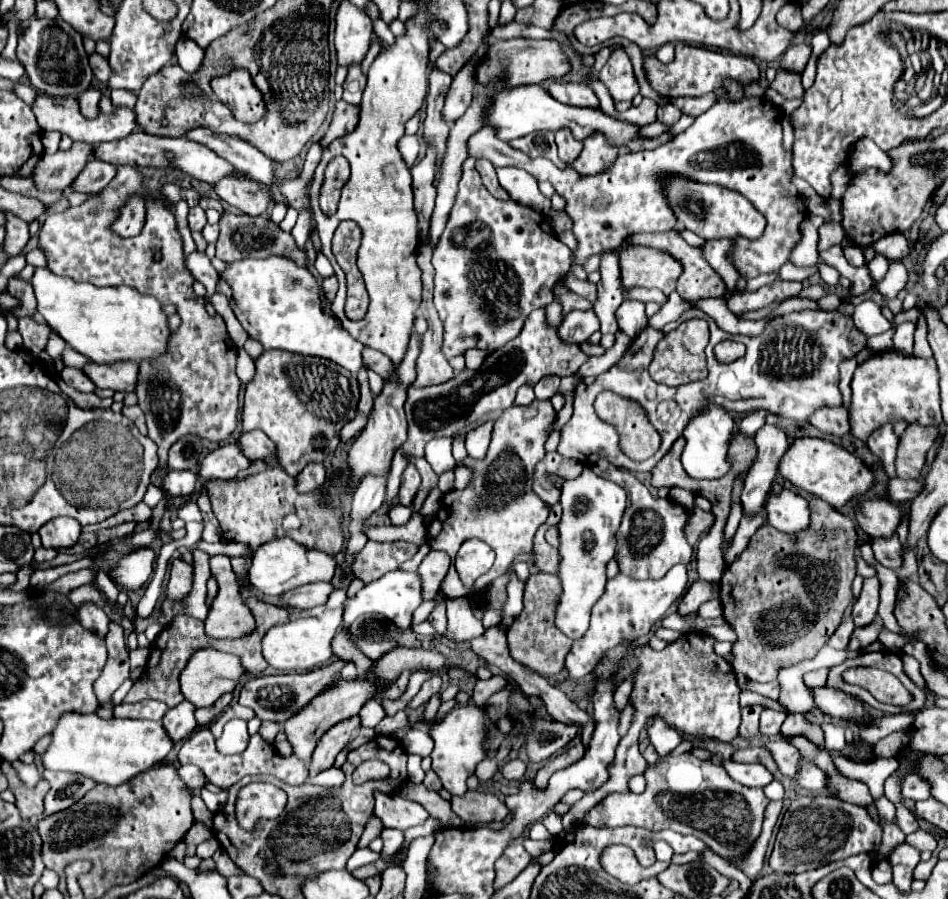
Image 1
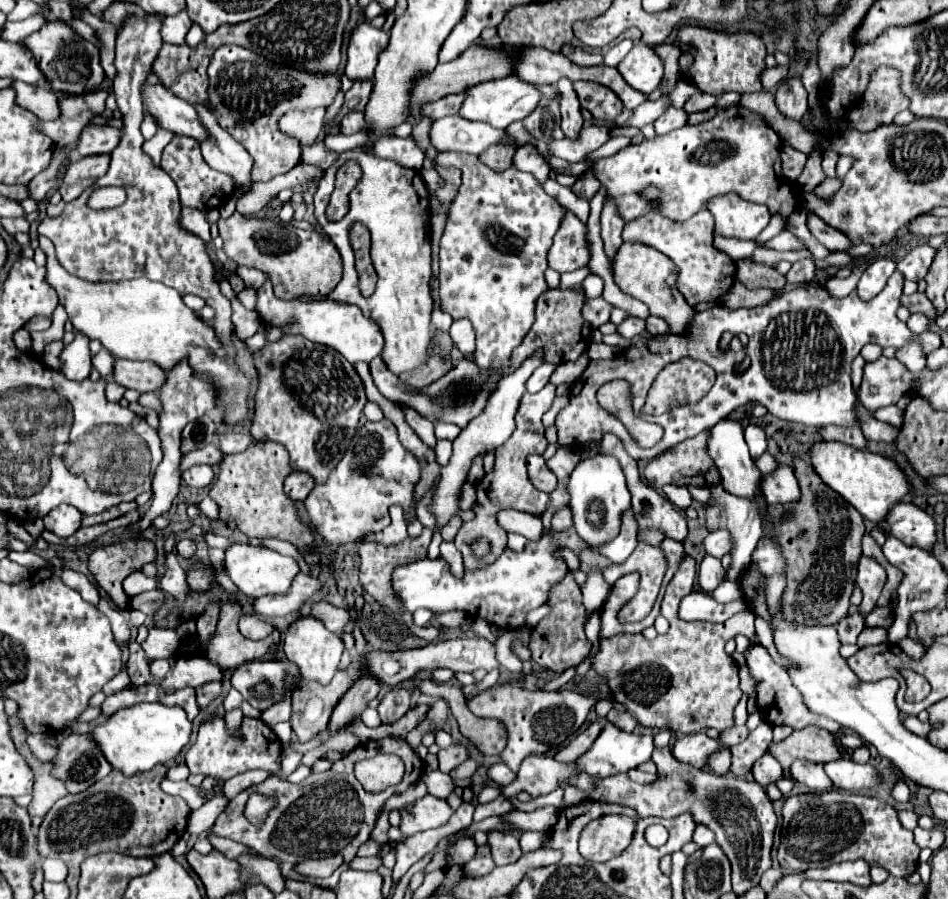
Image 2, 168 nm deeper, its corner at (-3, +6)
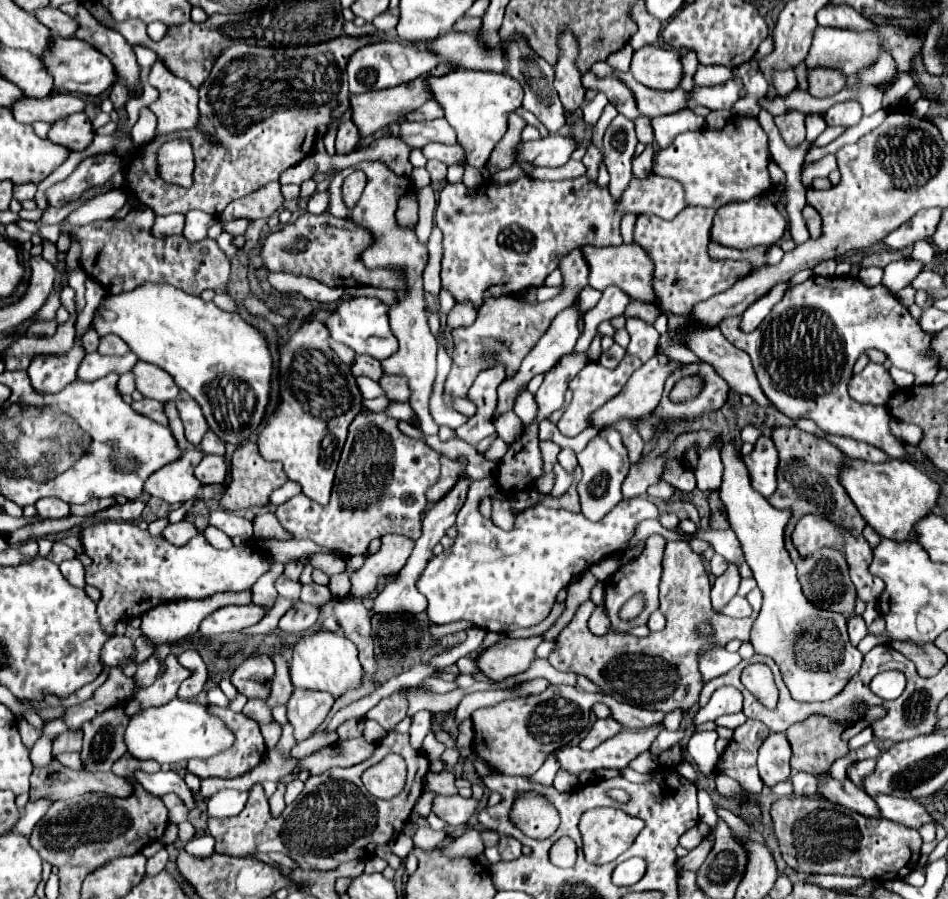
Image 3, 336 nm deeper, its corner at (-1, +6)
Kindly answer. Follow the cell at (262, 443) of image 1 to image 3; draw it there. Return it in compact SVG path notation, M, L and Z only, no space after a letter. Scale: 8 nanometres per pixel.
M208 430L205 436L203 436L201 450L203 450L205 454L225 456L225 444L223 444L223 440L219 440L219 436L215 436L211 430Z

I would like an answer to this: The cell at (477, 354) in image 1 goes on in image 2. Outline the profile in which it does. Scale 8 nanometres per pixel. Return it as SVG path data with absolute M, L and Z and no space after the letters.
M453 320L451 328L449 328L449 334L455 342L455 346L463 352L463 354L471 354L475 352L475 330L471 326L469 320Z

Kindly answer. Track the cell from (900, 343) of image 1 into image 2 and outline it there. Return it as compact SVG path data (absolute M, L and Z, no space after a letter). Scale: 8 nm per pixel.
M907 344L905 348L899 348L895 358L911 372L919 372L925 368L925 354L917 348L917 344Z

